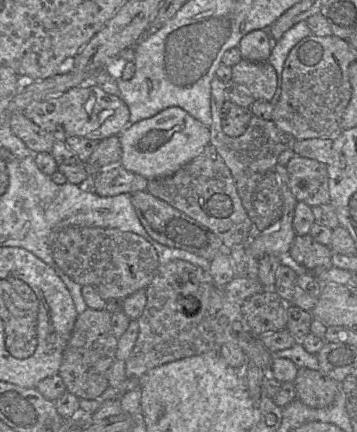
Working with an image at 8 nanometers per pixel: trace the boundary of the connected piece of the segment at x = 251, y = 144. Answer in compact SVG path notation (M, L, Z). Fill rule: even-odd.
M217 76L211 81L212 122L209 126L210 144L216 148L231 171L242 205L252 221L255 217L254 192L258 183L268 171L272 171L278 164L279 155L287 149L293 149L297 140L291 134L280 130L272 120L263 120L255 116L251 117L246 131L241 136L230 137L226 135L221 126L221 110L223 103L226 101L225 88L226 84Z

